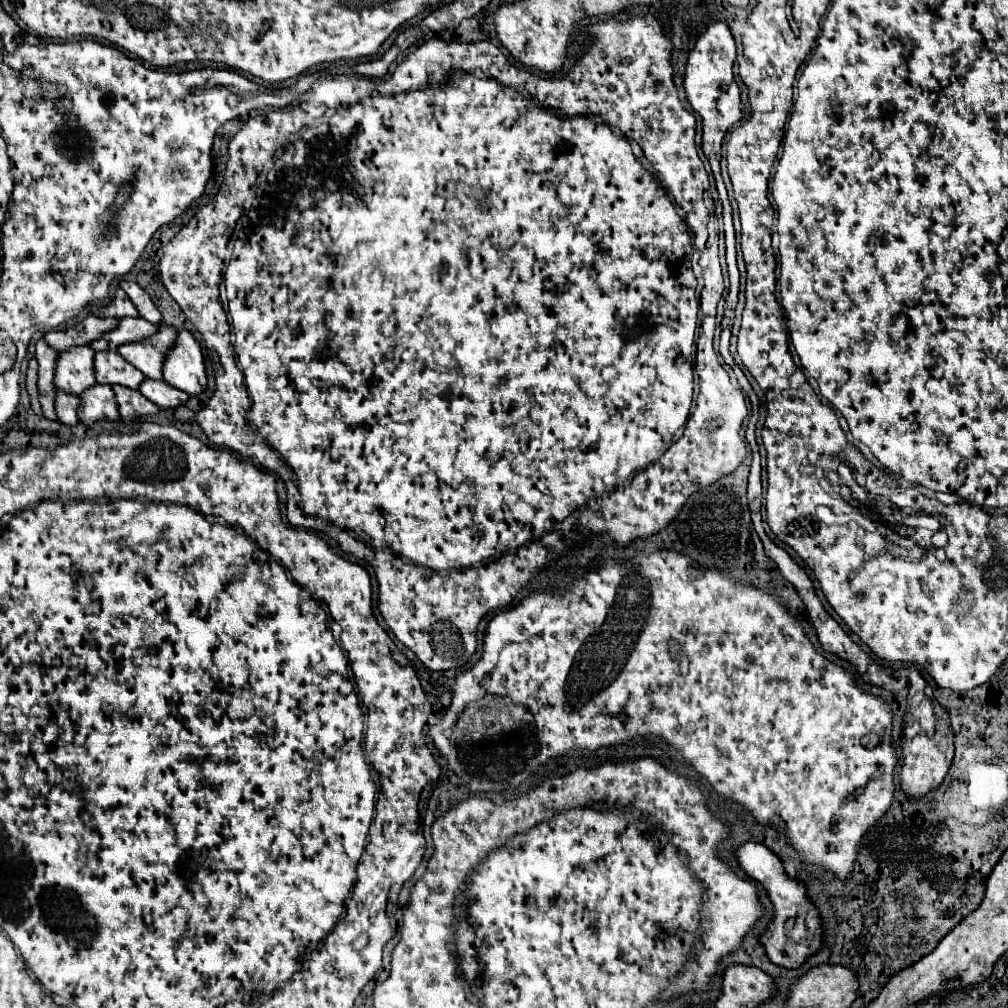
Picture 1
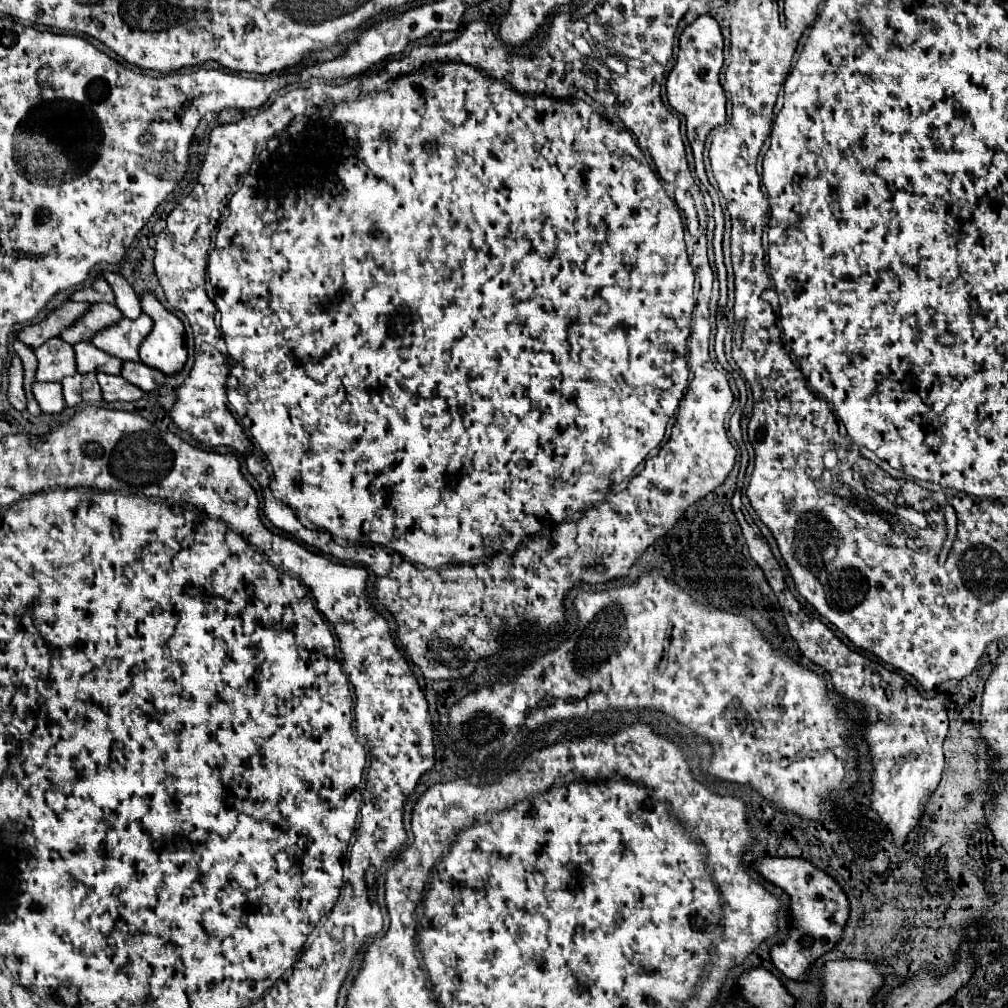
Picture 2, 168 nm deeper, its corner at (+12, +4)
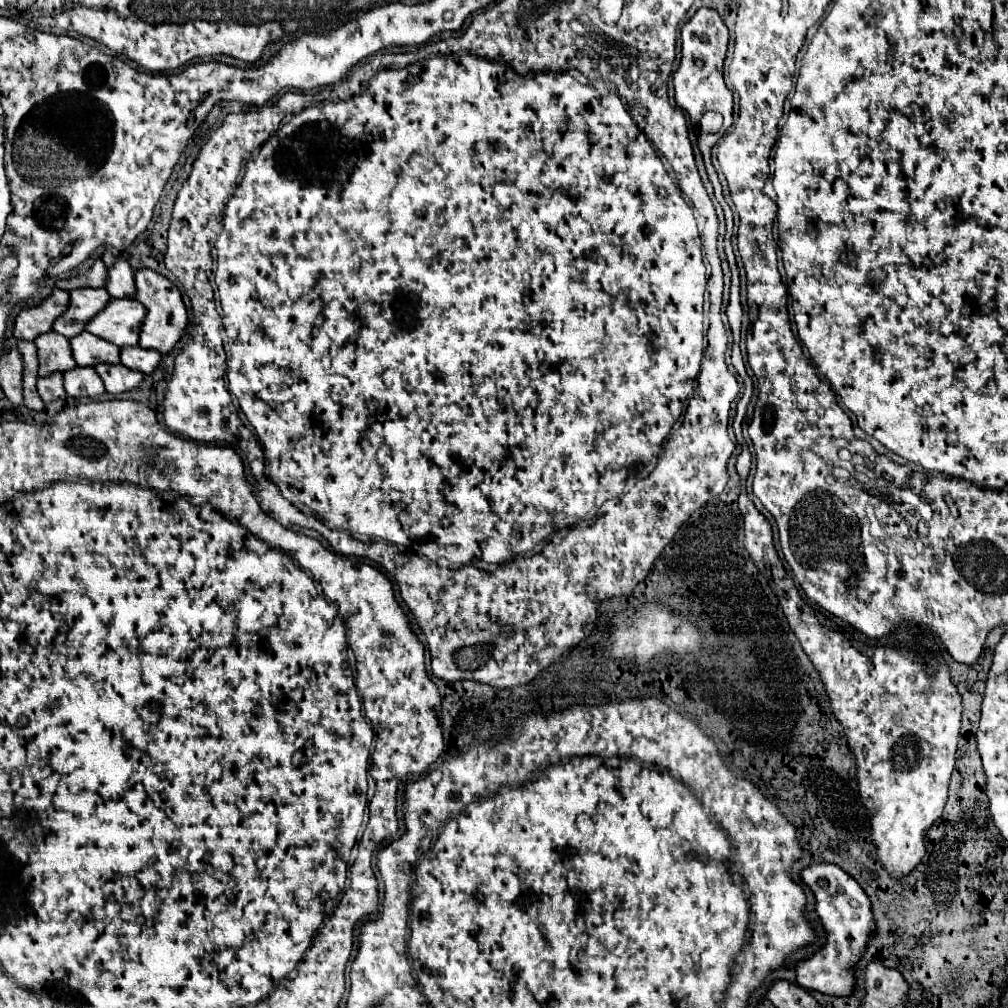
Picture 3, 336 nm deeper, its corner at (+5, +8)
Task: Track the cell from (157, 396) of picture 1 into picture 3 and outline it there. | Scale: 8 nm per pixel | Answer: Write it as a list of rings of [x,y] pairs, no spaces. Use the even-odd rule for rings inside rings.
[[[123,346],[121,348],[121,364],[125,364],[131,370],[141,370],[145,374],[151,374],[161,360],[161,354],[157,350],[147,350],[141,346]]]

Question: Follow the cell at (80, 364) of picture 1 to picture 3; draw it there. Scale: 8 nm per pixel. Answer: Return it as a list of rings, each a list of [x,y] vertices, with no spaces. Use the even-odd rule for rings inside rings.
[[[45,332],[35,338],[37,356],[39,356],[39,376],[47,376],[51,372],[65,372],[75,366],[69,340],[61,334]]]

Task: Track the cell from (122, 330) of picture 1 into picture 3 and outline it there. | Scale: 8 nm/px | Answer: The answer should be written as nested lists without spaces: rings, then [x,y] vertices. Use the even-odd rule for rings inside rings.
[[[77,288],[69,292],[69,308],[53,322],[53,330],[65,338],[73,338],[85,330],[85,324],[109,302],[105,288]]]

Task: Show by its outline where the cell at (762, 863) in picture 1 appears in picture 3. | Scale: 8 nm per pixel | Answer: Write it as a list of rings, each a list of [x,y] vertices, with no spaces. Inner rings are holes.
[[[811,864],[801,872],[801,878],[815,894],[817,914],[827,930],[827,946],[797,964],[797,984],[829,996],[851,996],[855,990],[853,968],[865,954],[865,948],[875,934],[869,896],[849,874],[833,864]]]

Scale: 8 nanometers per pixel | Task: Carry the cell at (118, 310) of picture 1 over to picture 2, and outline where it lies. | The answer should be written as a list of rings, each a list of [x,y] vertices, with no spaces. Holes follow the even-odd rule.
[[[100,276],[92,286],[74,292],[74,294],[70,296],[70,300],[76,300],[76,302],[88,302],[88,304],[98,304],[98,302],[116,304],[114,294],[112,294],[112,288],[108,286],[108,282],[106,282],[102,276]]]

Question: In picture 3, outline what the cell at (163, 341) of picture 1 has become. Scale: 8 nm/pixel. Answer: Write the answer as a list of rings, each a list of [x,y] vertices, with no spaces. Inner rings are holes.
[[[111,298],[99,314],[85,324],[85,330],[115,344],[115,346],[137,346],[139,328],[145,318],[145,308],[131,298]]]

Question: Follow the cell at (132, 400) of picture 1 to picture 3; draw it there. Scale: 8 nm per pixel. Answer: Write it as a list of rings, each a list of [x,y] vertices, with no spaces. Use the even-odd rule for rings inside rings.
[[[97,364],[95,370],[101,376],[105,390],[109,394],[121,394],[121,392],[127,392],[127,390],[133,390],[143,380],[143,372],[131,370],[123,364]]]

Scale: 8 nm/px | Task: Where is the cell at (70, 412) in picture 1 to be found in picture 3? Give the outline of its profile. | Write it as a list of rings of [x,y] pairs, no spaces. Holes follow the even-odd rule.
[[[53,372],[53,374],[37,380],[37,392],[43,398],[43,402],[53,402],[53,400],[65,396],[65,388],[63,388],[61,378],[63,378],[61,372]]]

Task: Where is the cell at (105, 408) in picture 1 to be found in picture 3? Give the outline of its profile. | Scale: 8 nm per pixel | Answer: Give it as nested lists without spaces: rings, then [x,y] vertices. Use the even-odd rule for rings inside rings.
[[[75,366],[63,372],[63,386],[65,386],[65,392],[73,398],[81,398],[81,396],[95,398],[105,392],[101,378],[95,374],[95,368],[89,368],[89,366],[85,368]]]

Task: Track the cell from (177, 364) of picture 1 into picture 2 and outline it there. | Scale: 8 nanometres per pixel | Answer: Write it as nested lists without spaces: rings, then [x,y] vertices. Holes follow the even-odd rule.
[[[152,294],[140,296],[142,310],[154,320],[152,332],[140,346],[140,360],[146,366],[174,376],[186,364],[186,346],[184,346],[184,326],[180,318],[168,312]]]

